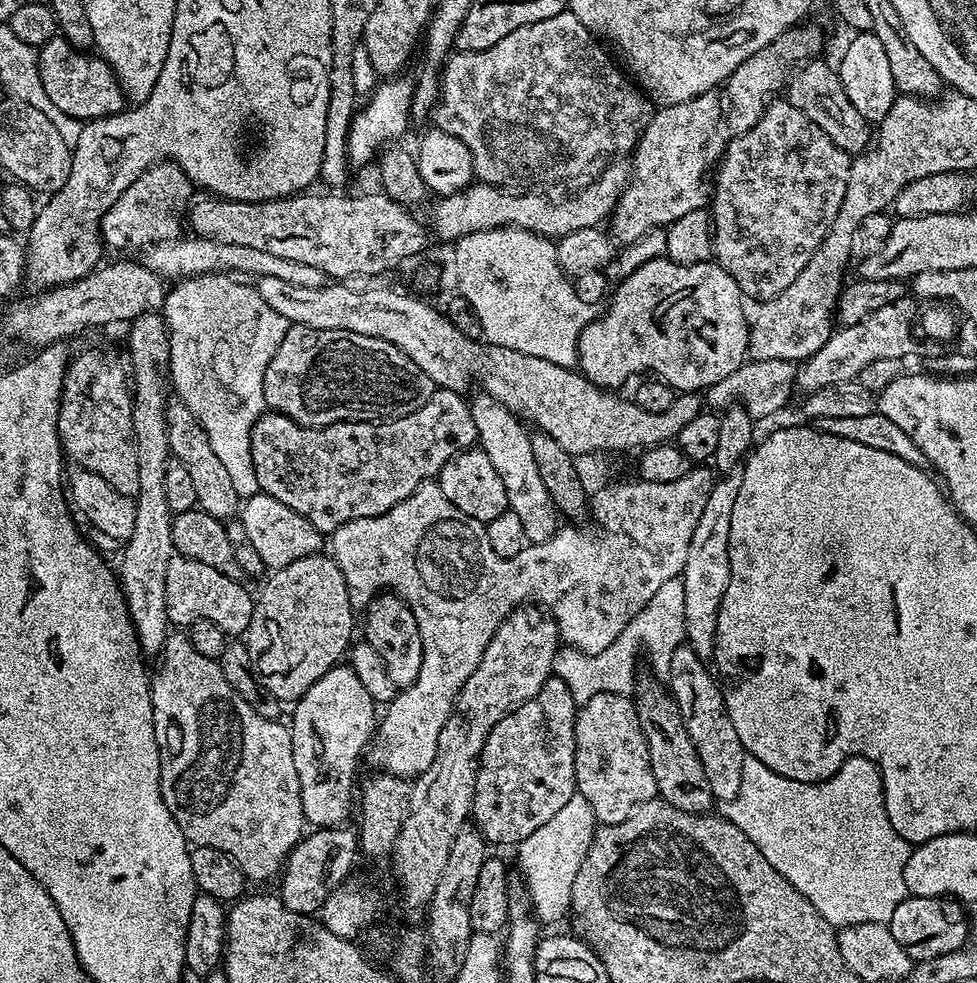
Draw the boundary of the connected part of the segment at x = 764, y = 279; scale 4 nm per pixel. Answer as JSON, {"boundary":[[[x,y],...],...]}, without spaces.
{"boundary":[[[784,98],[769,103],[762,114],[762,118],[758,118],[758,122],[754,127],[746,130],[740,136],[732,136],[727,141],[724,155],[720,157],[718,167],[714,172],[716,184],[714,180],[714,187],[710,192],[712,254],[715,263],[720,264],[722,270],[726,270],[726,274],[730,274],[730,278],[734,278],[734,282],[738,282],[741,293],[749,301],[763,302],[772,300],[778,294],[782,294],[782,290],[786,290],[786,286],[790,286],[790,282],[794,282],[794,278],[798,278],[798,274],[802,274],[806,262],[810,262],[810,258],[814,254],[814,250],[818,250],[822,238],[828,236],[828,231],[834,222],[834,218],[838,218],[838,210],[846,198],[846,182],[850,182],[852,161],[853,157],[849,153],[842,151],[838,146],[834,146],[834,142],[830,142],[830,138],[826,138],[826,130],[814,126],[814,122],[810,122],[810,118],[806,118],[806,114],[802,114],[802,110],[798,110]]]}

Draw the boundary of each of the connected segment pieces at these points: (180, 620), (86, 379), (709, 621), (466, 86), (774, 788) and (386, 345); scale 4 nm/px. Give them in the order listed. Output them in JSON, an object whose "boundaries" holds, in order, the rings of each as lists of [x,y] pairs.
{"boundaries":[[[[174,554],[166,566],[166,614],[169,621],[176,626],[191,626],[196,620],[205,620],[218,622],[218,626],[229,634],[247,633],[254,596],[242,585],[240,580],[222,574],[222,570],[214,570],[214,566]]],[[[84,348],[77,356],[75,353],[69,359],[60,395],[58,434],[63,455],[67,459],[69,456],[75,467],[84,468],[87,472],[93,472],[106,478],[106,482],[110,482],[112,488],[118,490],[118,494],[134,498],[140,493],[140,487],[138,486],[136,439],[132,425],[132,394],[125,365],[121,364],[116,361],[114,353],[107,352],[104,348]]],[[[724,474],[713,483],[710,498],[706,502],[706,510],[702,510],[702,518],[694,528],[694,538],[690,538],[690,551],[686,554],[686,566],[682,573],[686,590],[686,622],[684,634],[686,642],[699,656],[708,658],[716,651],[716,631],[718,630],[718,610],[722,606],[722,598],[726,594],[726,586],[730,586],[730,514],[734,514],[734,502],[738,502],[738,490],[742,490],[743,475]]],[[[565,10],[562,14],[554,14],[554,18],[542,18],[542,22],[534,22],[530,26],[522,26],[514,30],[514,34],[506,34],[502,42],[494,42],[494,46],[486,50],[456,52],[449,55],[442,68],[440,100],[434,109],[434,124],[446,134],[454,134],[462,142],[466,142],[474,162],[475,179],[479,183],[512,186],[515,180],[536,180],[539,176],[557,176],[558,179],[564,180],[567,176],[576,176],[579,172],[594,167],[599,160],[607,161],[609,158],[619,157],[616,156],[619,152],[631,153],[636,143],[640,141],[641,134],[646,130],[653,111],[653,101],[649,100],[643,91],[625,75],[621,65],[606,51],[605,45],[593,36],[590,30],[586,30],[582,22],[578,22],[573,12]]],[[[745,755],[742,762],[742,786],[738,794],[727,801],[726,819],[734,822],[758,850],[762,850],[762,858],[802,894],[839,930],[852,924],[887,924],[894,910],[909,895],[904,871],[910,858],[913,845],[890,826],[890,818],[886,814],[884,801],[884,783],[876,764],[865,756],[851,756],[828,780],[820,780],[816,784],[798,782],[790,778],[782,778],[782,774],[774,774],[770,766],[758,762],[758,758]]],[[[301,324],[289,327],[286,338],[282,338],[282,346],[274,350],[274,358],[270,358],[270,366],[266,366],[264,375],[265,405],[307,428],[324,428],[339,420],[397,420],[426,406],[436,390],[436,384],[426,370],[418,370],[405,352],[382,338],[354,334],[350,330],[314,330]]]]}

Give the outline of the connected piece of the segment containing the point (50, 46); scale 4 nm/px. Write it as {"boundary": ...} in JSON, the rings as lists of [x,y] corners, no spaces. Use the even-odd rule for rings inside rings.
{"boundary":[[[57,34],[38,49],[38,74],[50,102],[75,120],[91,122],[100,116],[115,116],[125,111],[124,92],[109,64],[99,54],[75,48],[65,36]]]}

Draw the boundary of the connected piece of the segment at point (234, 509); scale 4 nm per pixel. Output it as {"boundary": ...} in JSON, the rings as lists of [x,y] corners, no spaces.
{"boundary":[[[179,398],[171,399],[167,406],[167,440],[169,453],[186,467],[193,479],[197,507],[218,521],[233,519],[239,513],[242,498],[237,494],[226,466],[214,453],[209,435],[198,423],[196,415]]]}

